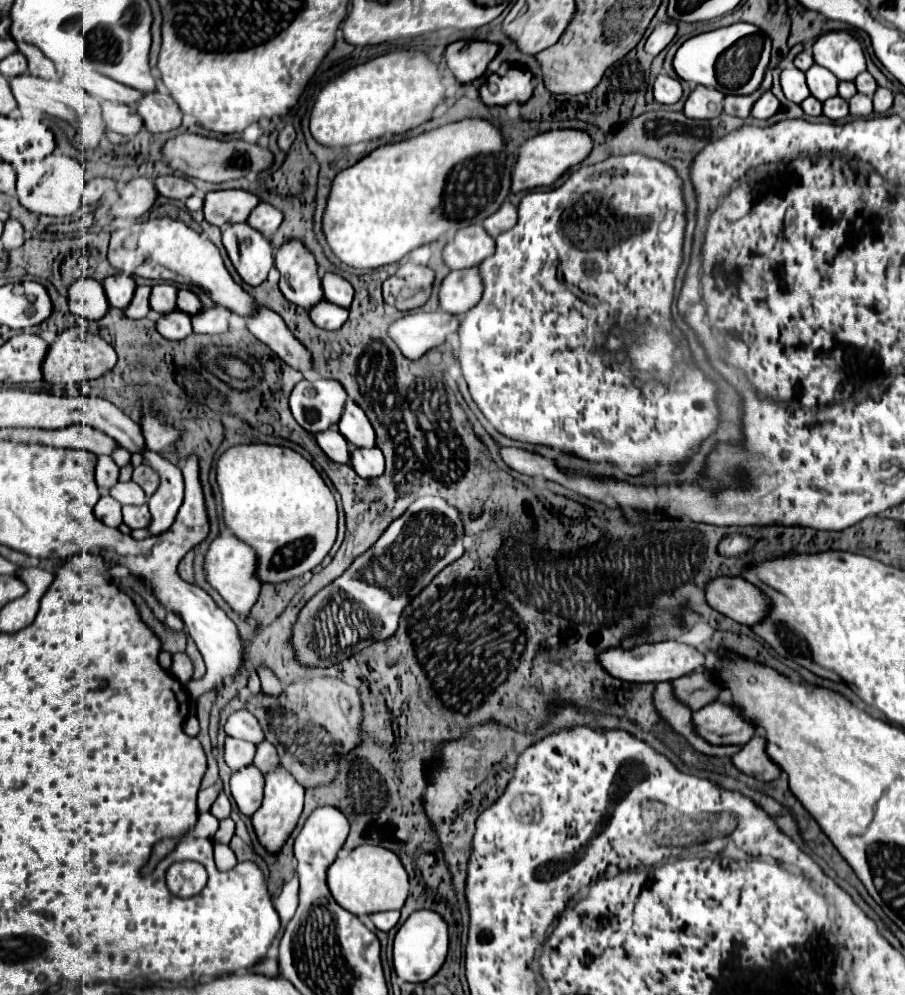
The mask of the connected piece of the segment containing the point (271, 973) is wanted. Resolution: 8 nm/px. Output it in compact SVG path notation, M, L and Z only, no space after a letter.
M264 957L264 961L260 961L260 965L256 965L256 969L250 969L252 973L258 975L268 975L268 977L280 977L280 967L276 959L268 959Z

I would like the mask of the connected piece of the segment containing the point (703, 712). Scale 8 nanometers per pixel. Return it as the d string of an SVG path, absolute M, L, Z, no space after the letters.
M712 701L692 715L696 735L710 745L744 745L754 735L754 725L728 703Z

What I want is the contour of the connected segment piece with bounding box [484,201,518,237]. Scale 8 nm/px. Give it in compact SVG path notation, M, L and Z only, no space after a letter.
M506 201L494 215L490 215L486 221L484 221L484 229L492 235L492 237L498 237L500 233L512 229L516 225L518 217L516 217L516 207Z

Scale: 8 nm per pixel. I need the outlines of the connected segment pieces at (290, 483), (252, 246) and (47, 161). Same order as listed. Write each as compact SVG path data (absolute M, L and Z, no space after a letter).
M264 443L234 445L218 459L216 481L222 491L224 521L236 537L256 549L258 577L262 583L282 583L312 571L332 549L338 533L338 509L334 495L314 465L294 449Z
M248 223L230 225L222 233L222 243L244 283L260 285L266 281L268 271L274 267L274 257L270 243L256 229Z
M50 155L38 161L18 161L16 163L16 199L22 207L38 215L64 217L80 209L80 197L86 185L84 167L66 155Z

